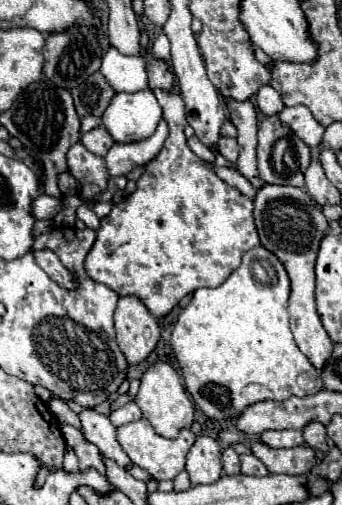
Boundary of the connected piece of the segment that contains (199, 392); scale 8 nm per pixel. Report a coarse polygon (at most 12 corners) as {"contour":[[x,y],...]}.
{"contour":[[264,246],[178,314],[172,350],[210,420],[310,396],[290,278]]}

